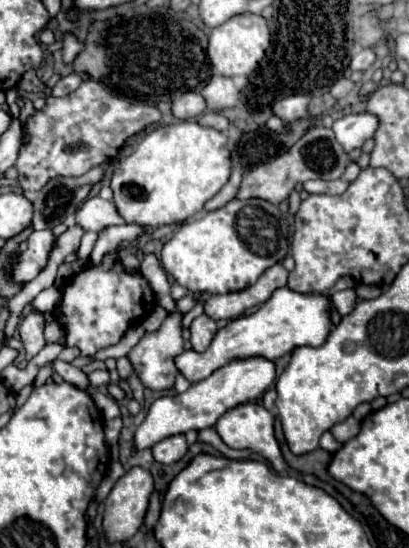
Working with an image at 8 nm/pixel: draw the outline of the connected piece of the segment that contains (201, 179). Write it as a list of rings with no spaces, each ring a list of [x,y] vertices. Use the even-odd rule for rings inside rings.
[[[180,121],[150,131],[134,147],[134,151],[116,165],[110,187],[114,191],[114,205],[128,223],[162,227],[182,223],[192,215],[196,215],[198,211],[202,211],[204,203],[212,199],[228,183],[230,171],[232,171],[232,157],[228,149],[228,137],[218,129],[200,125],[198,121]]]

